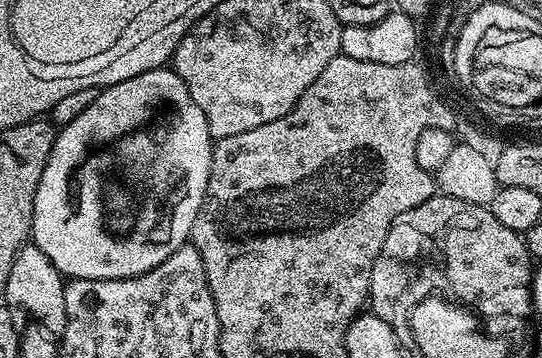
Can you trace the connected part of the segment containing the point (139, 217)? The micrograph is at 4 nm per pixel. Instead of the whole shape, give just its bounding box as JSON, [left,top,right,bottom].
[32,67,214,280]

